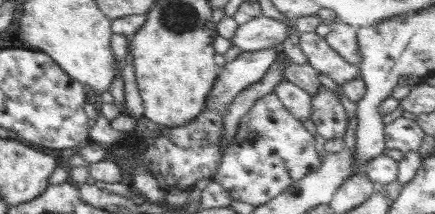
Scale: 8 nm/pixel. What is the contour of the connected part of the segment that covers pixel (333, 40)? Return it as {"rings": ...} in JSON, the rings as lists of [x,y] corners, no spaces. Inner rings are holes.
{"rings":[[[338,19],[330,21],[330,33],[326,42],[349,64],[358,66],[360,59],[356,30]]]}

